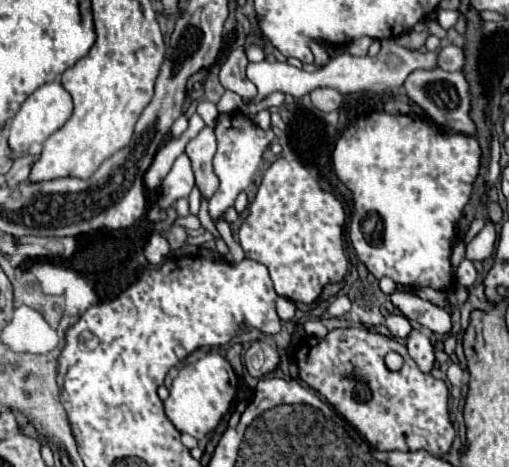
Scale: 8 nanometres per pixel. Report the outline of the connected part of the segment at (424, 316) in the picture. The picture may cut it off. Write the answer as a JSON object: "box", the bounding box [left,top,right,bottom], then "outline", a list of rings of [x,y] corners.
{"box":[389,290,451,334],"outline":[[[395,290],[393,294],[389,294],[391,302],[395,308],[399,308],[409,320],[419,322],[423,328],[437,332],[437,334],[449,334],[451,330],[451,316],[445,308],[429,302],[429,300],[421,300],[417,294],[413,292],[405,292],[405,290]]]}

